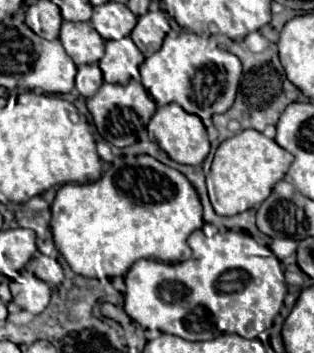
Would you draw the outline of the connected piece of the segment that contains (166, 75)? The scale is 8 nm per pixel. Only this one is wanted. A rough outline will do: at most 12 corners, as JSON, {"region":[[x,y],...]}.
{"region":[[166,35],[140,82],[208,127],[235,99],[241,61],[207,35]]}

